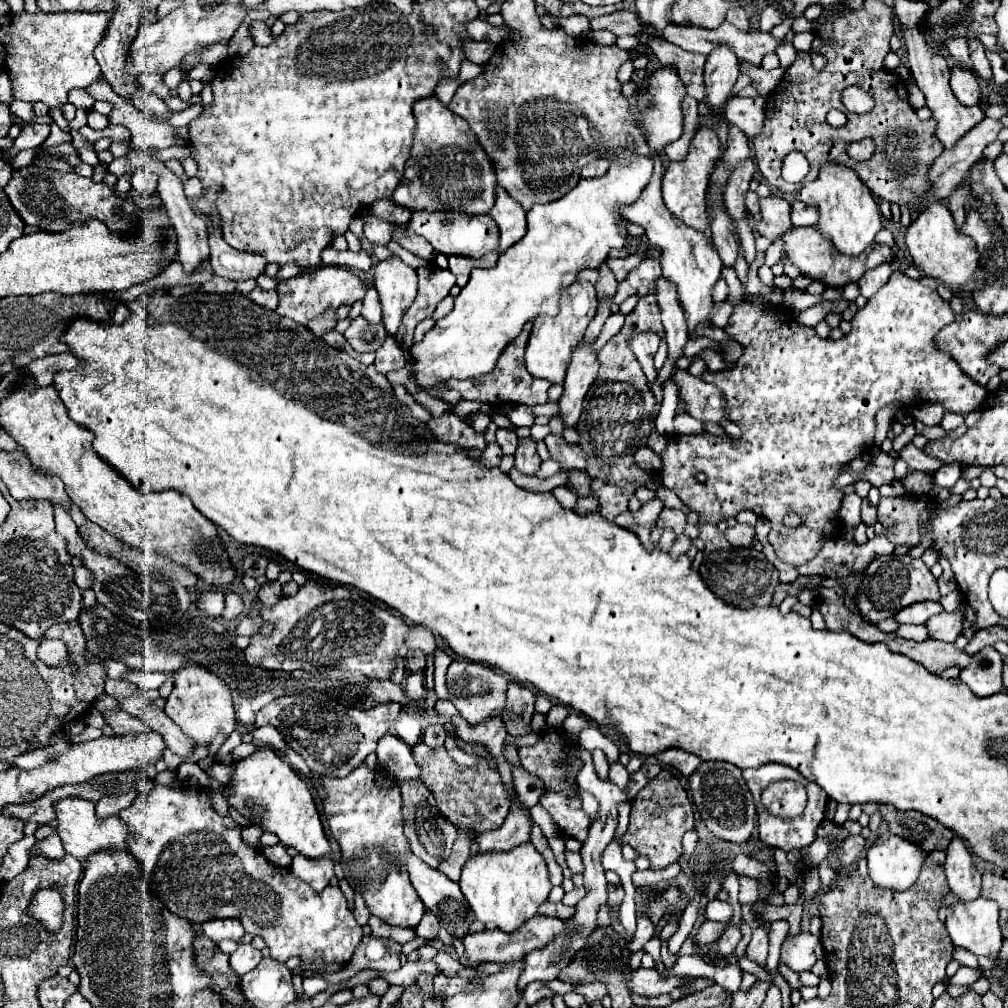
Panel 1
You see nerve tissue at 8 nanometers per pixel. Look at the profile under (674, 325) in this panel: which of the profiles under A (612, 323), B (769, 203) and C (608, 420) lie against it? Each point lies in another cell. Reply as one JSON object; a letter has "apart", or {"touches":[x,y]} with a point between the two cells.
{"A":"apart","B":"apart","C":{"touches":[660,312]}}

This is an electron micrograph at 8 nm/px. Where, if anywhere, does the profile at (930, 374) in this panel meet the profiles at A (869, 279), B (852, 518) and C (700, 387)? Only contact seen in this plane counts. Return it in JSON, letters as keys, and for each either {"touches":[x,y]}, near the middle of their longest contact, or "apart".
{"A":{"touches":[880,287]},"B":{"touches":[839,509]},"C":{"touches":[720,390]}}

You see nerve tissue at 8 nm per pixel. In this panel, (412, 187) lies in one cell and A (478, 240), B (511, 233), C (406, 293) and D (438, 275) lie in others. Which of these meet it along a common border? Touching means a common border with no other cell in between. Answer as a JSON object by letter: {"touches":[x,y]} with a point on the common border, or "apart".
{"A":{"touches":[450,210]},"B":{"touches":[494,201]},"C":"apart","D":"apart"}

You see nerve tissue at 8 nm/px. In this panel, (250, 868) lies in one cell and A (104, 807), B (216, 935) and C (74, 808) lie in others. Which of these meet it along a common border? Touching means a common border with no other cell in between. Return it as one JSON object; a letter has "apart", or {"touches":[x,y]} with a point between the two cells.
{"A":{"touches":[128,806]},"B":{"touches":[228,918]},"C":{"touches":[127,831]}}

